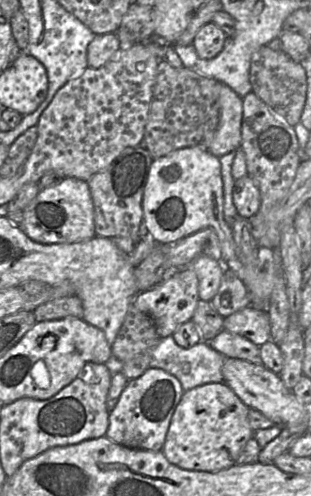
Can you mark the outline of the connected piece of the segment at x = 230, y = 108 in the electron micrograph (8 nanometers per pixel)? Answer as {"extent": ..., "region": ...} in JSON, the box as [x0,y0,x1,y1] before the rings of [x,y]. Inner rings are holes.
{"extent":[208,84,243,158],"region":[[[226,84],[221,86],[219,102],[220,120],[208,148],[218,158],[240,148],[243,116],[242,98]]]}

